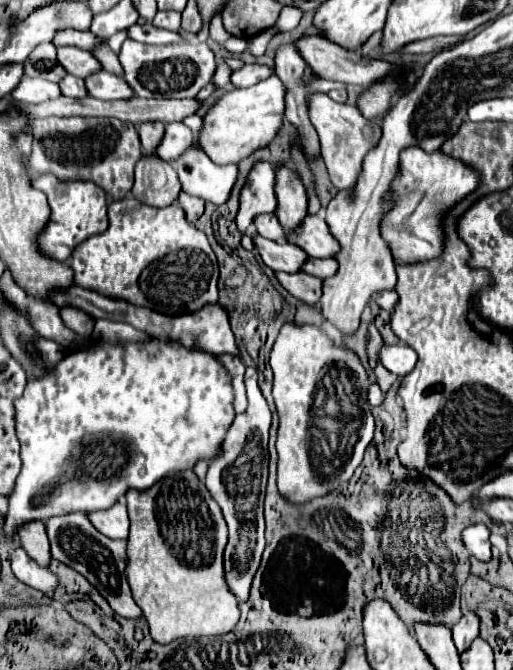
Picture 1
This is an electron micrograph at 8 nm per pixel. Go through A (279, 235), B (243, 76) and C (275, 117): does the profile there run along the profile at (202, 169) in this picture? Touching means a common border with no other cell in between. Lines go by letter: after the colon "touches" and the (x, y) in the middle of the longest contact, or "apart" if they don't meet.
A: apart
B: apart
C: touches (212, 158)

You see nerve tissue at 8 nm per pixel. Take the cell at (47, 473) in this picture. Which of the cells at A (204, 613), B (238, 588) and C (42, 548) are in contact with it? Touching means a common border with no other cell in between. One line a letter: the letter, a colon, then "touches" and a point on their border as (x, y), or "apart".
A: touches (155, 481)
B: touches (224, 437)
C: touches (25, 525)

